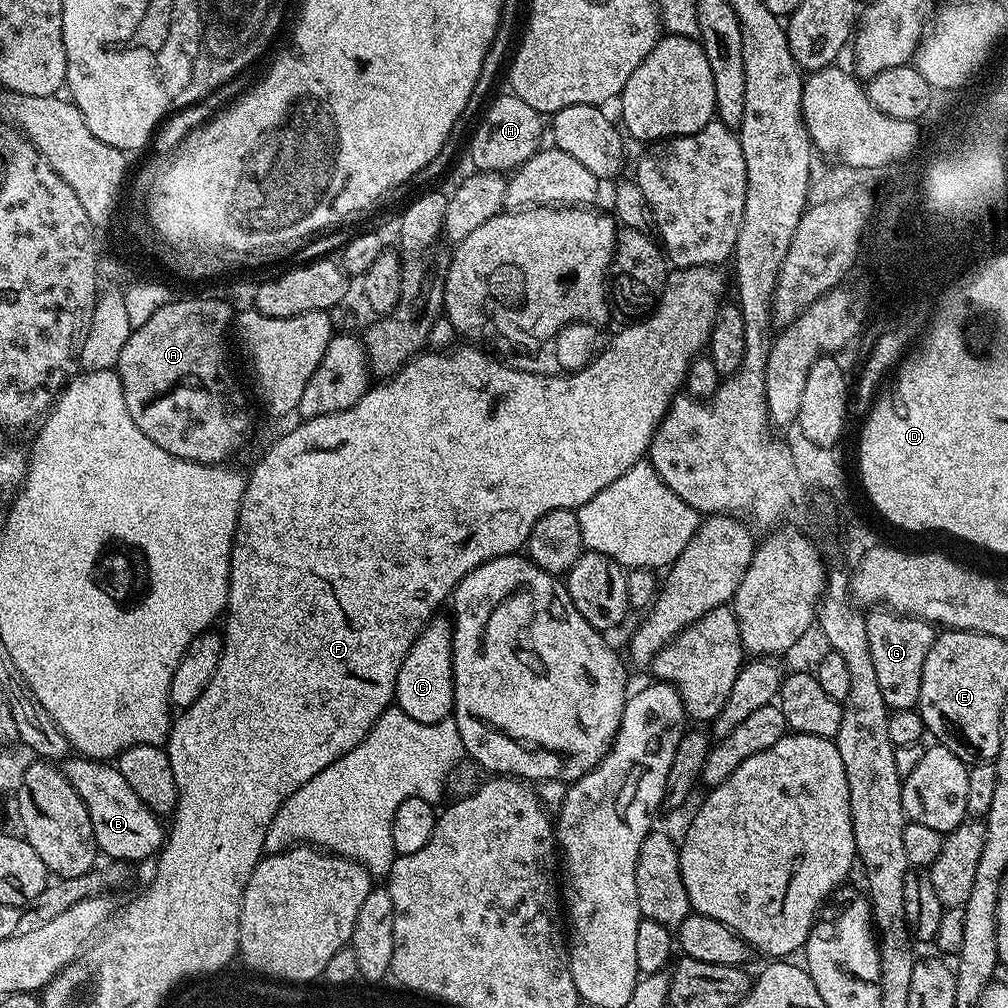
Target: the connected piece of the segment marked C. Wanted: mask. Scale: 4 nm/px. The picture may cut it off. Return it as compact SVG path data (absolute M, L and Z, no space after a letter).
M447 615L433 616L410 646L396 679L394 700L402 711L418 722L433 724L449 719L450 705L454 702L454 682L450 679L450 620Z

